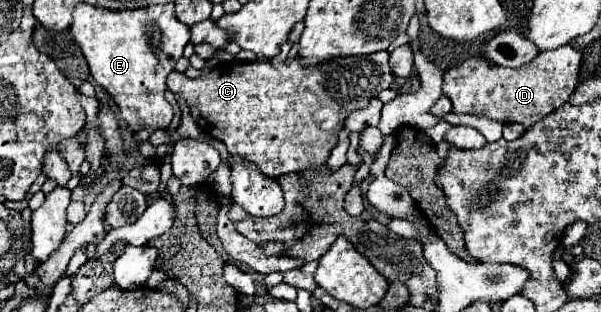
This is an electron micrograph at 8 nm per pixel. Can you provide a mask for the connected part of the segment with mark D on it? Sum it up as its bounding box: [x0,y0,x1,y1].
[443,46,581,128]

